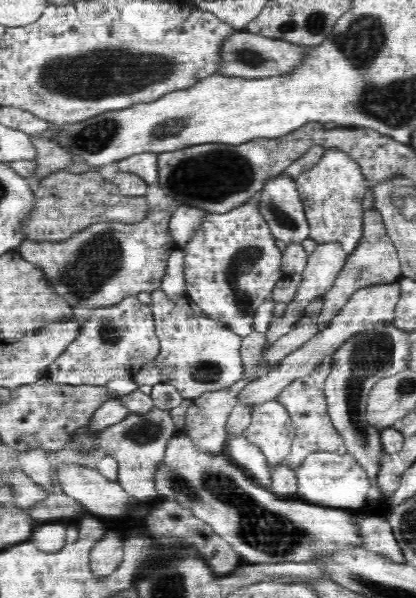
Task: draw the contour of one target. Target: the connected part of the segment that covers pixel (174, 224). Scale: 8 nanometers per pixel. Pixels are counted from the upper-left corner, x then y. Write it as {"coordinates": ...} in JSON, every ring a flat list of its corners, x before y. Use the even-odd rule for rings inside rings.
{"coordinates":[[176,205,173,215,170,215,169,228,174,242,181,249,188,245,192,234,196,233,197,227,203,220,206,210,198,209,189,205]]}

